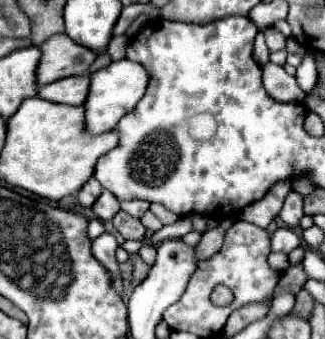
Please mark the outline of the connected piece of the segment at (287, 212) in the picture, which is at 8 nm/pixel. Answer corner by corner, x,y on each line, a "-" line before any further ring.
292,190
292,192
286,196
286,202
284,202
282,210
280,210
280,218
282,218
290,228
296,228
302,216
304,216
304,212
302,212
302,196

